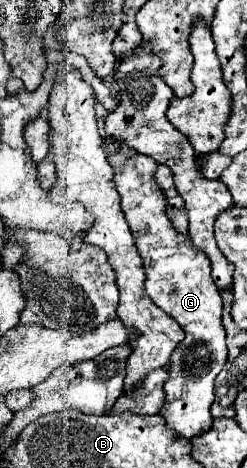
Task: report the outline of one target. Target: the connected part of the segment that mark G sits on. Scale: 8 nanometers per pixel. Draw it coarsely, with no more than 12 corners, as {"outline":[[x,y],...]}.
{"outline":[[128,145],[108,155],[144,261],[144,293],[186,337],[160,409],[190,439],[212,425],[226,363],[208,257],[174,231]]}

